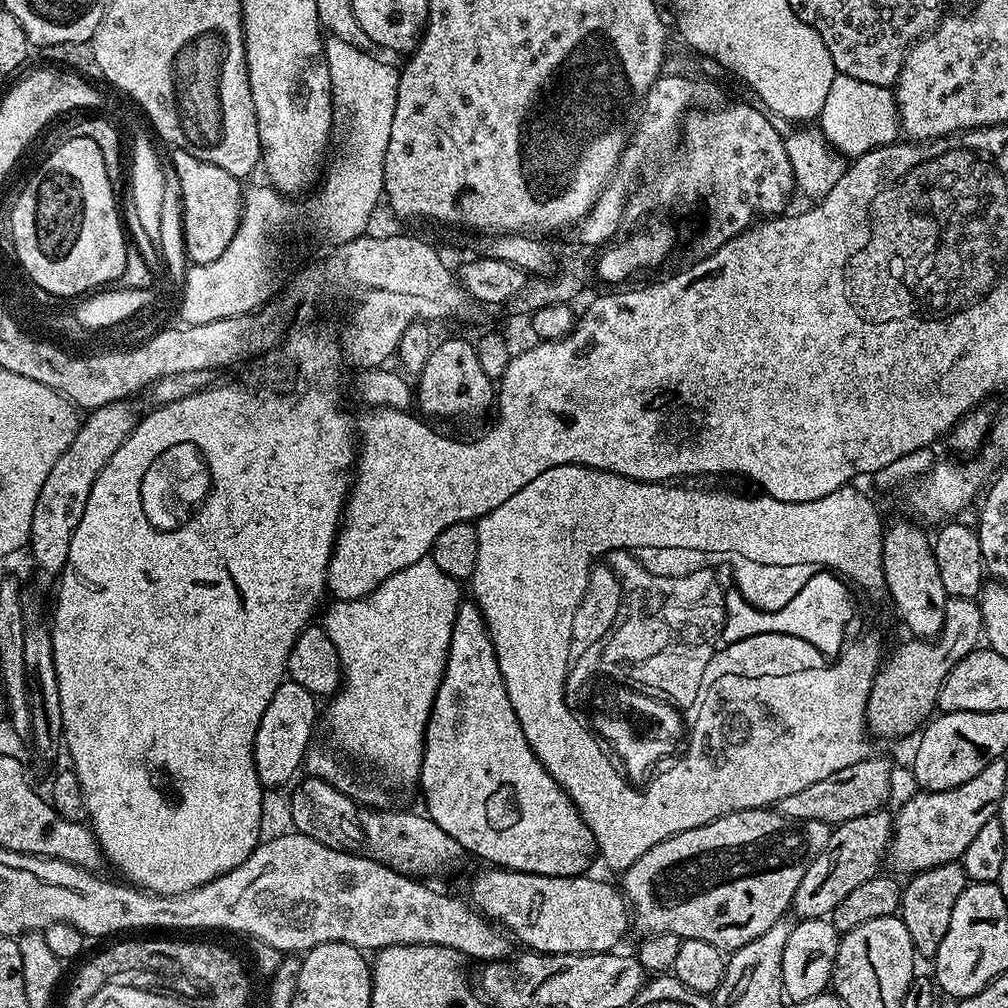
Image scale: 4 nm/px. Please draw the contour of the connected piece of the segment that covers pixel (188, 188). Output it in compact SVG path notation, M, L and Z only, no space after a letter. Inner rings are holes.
M172 148L170 153L181 186L187 259L194 264L214 262L214 258L219 258L222 250L230 246L240 225L241 181L237 177L226 174L222 166L202 162L194 158L194 154L186 154L186 150L181 148Z

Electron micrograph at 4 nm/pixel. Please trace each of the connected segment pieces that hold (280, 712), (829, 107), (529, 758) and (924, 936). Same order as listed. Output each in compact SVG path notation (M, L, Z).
M285 682L274 690L274 698L270 698L270 706L266 706L266 714L262 714L260 729L254 738L256 773L265 789L286 783L299 770L316 728L316 704L317 697L306 690L306 686Z
M836 74L819 114L818 126L832 148L845 157L855 158L897 139L900 127L899 124L892 124L892 115L895 113L895 95L891 89Z
M461 603L454 618L453 633L450 634L448 660L445 662L445 670L442 674L441 684L438 686L437 696L432 702L432 713L429 714L428 725L425 726L424 753L422 754L422 766L420 767L420 778L418 787L424 791L424 804L426 815L454 842L464 847L469 857L477 856L485 860L485 865L497 868L506 868L510 872L533 872L543 876L582 876L589 871L592 859L597 859L598 853L594 834L586 826L586 822L580 817L580 811L574 806L574 802L568 797L567 792L560 787L560 783L544 769L544 764L532 753L530 742L526 742L526 734L518 722L518 714L514 714L514 706L510 706L510 696L506 694L506 684L502 682L502 672L498 670L498 660L494 654L492 639L488 628L484 624L484 616L475 603Z
M960 862L939 864L924 872L917 872L911 877L909 884L902 888L898 915L903 920L906 930L910 930L910 942L916 949L917 957L935 957L938 946L942 946L942 938L946 938L946 930L950 927L950 918L954 911L954 902L958 902L958 894L970 882L964 865Z

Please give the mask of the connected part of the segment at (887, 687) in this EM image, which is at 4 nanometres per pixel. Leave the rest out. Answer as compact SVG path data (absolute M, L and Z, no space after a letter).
M951 597L939 636L933 640L908 638L905 644L898 645L889 656L887 653L870 686L864 719L867 731L884 740L908 736L912 731L915 733L933 715L938 690L942 690L946 674L950 674L950 670L959 660L966 658L966 654L976 651L981 643L983 630L979 603L970 598Z

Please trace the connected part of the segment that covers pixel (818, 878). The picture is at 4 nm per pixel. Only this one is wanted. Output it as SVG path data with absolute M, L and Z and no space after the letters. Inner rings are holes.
M888 810L862 814L862 818L850 818L846 822L835 825L828 833L826 846L810 862L806 874L802 874L802 882L798 882L798 890L794 890L791 911L797 912L800 920L823 920L831 917L832 911L853 890L862 886L880 871L880 860L885 859L888 845L892 843L893 813Z

